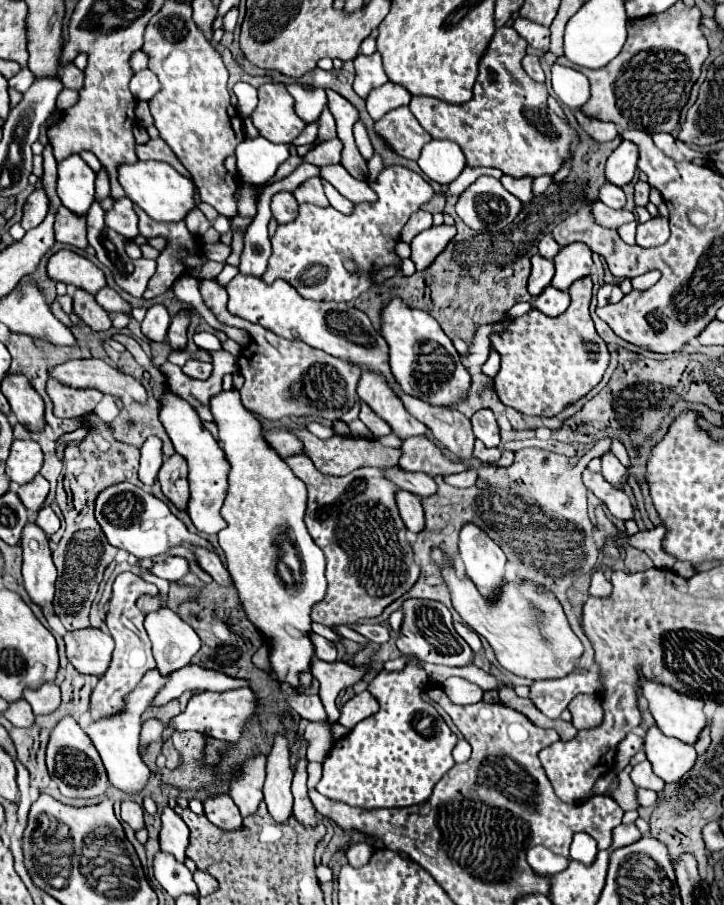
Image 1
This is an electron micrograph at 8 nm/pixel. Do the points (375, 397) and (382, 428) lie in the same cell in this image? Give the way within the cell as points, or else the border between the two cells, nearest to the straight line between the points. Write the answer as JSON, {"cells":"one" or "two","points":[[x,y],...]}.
{"cells":"two","points":[[361,401],[364,401],[377,415],[388,421],[388,424],[391,424],[393,433]]}

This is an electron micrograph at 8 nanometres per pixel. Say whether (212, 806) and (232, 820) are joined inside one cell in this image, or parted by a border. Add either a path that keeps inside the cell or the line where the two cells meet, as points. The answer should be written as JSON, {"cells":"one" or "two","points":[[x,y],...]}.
{"cells":"one","points":[[222,810]]}

